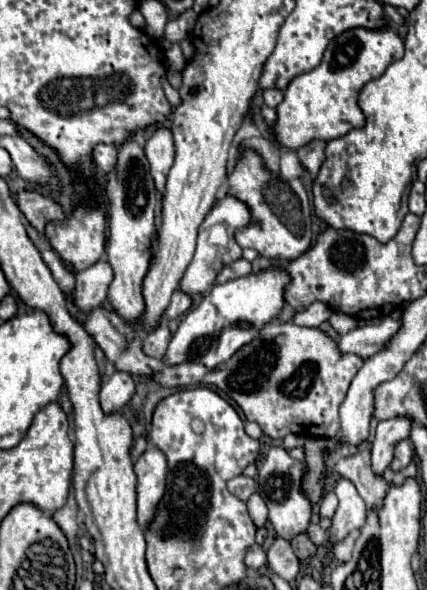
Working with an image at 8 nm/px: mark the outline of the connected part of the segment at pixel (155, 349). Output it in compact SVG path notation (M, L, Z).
M158 325L150 333L144 335L144 353L156 359L162 359L166 355L166 347L170 343L170 329L168 325Z

